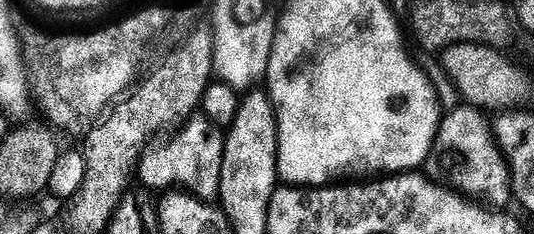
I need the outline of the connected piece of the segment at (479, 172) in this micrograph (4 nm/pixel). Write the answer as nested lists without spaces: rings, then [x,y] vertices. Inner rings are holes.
[[[465,103],[459,106],[459,109],[443,116],[438,127],[438,136],[434,138],[433,156],[438,156],[443,171],[450,173],[451,179],[455,181],[453,184],[463,194],[481,199],[494,207],[506,207],[512,201],[510,162],[498,145],[495,126],[486,118],[489,116],[483,110]]]

